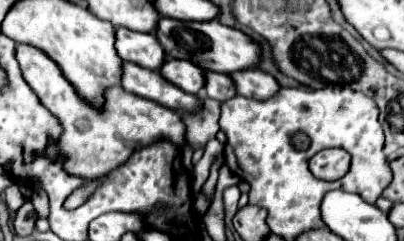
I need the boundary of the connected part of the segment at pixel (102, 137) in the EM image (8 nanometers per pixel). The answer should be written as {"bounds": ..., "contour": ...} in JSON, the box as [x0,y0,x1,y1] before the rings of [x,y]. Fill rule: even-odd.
{"bounds":[16,45,186,177],"contour":[[[16,45],[16,59],[20,63],[22,75],[26,83],[38,93],[40,101],[46,103],[46,109],[54,113],[64,127],[62,141],[58,143],[58,149],[68,155],[66,159],[66,171],[80,175],[80,177],[102,177],[106,171],[118,167],[124,163],[134,149],[140,149],[144,145],[150,145],[158,139],[170,139],[174,145],[182,147],[186,127],[180,119],[180,115],[174,109],[156,105],[150,99],[126,93],[120,85],[108,87],[104,93],[104,103],[100,107],[88,103],[74,85],[62,75],[62,69],[54,65],[54,61],[40,49],[32,45]]]}

